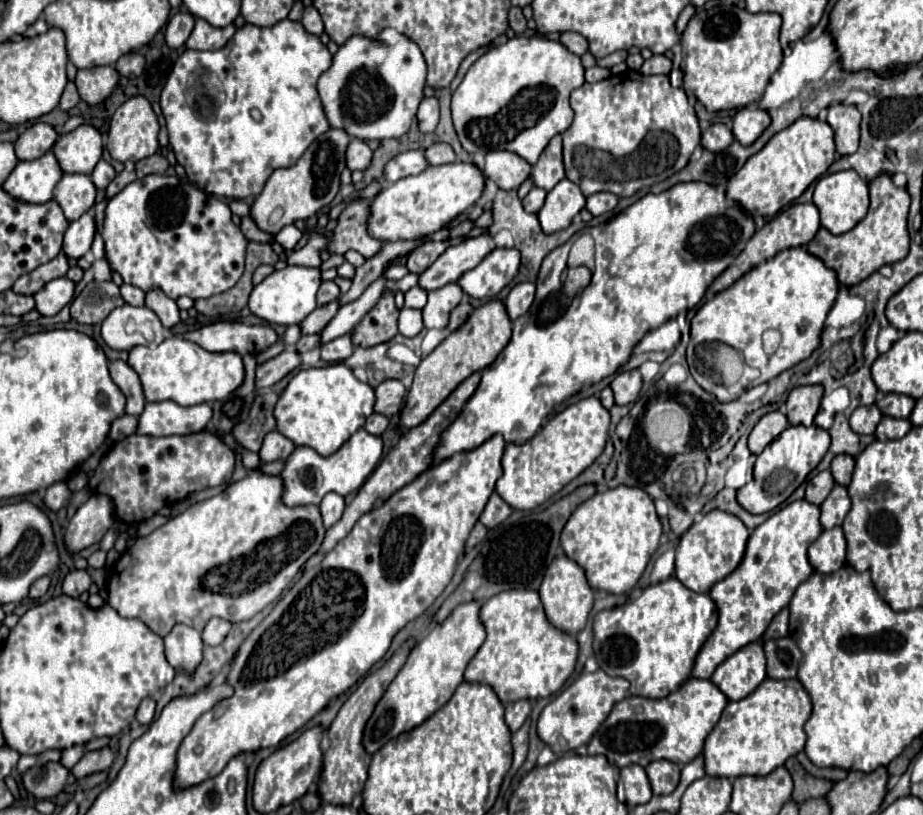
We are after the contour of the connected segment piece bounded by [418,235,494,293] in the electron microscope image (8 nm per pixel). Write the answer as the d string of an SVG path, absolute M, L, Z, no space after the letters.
M480 235L458 245L450 245L424 273L418 275L418 287L430 293L458 281L466 271L474 269L492 249L494 241L490 235Z

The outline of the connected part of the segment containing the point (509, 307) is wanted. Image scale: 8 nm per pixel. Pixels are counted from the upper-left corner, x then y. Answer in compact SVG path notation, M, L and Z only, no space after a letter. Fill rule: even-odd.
M524 281L524 283L518 283L512 287L512 291L508 293L506 297L506 311L508 311L508 317L512 321L516 321L520 315L524 315L532 301L534 301L534 291L536 291L536 285L530 283L530 281Z

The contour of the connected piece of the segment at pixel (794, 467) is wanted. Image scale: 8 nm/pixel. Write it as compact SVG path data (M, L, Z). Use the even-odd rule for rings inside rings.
M792 425L786 431L782 431L760 455L758 465L768 465L768 473L754 473L752 485L744 485L738 489L738 503L750 511L750 513L768 513L776 509L780 503L784 503L792 491L806 479L806 475L820 463L820 459L826 455L830 447L830 435L822 427L810 425ZM768 461L768 463L764 463ZM768 477L768 479L766 479ZM768 483L768 487L766 487Z

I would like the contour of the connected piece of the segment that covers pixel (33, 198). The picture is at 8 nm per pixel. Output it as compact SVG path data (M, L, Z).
M52 151L34 161L20 161L4 181L2 189L26 203L46 203L62 177L62 169Z

